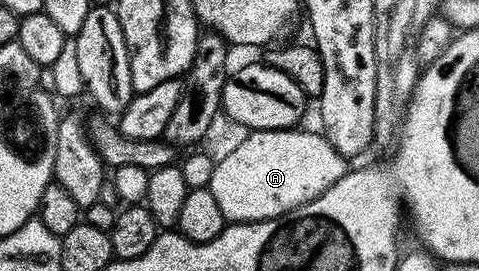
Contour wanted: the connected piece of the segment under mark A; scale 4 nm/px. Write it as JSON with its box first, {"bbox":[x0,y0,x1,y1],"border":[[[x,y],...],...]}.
{"bbox":[207,131,345,224],"border":[[[249,131],[237,148],[216,160],[216,169],[207,187],[222,209],[225,221],[249,224],[281,216],[318,198],[343,178],[345,157],[337,154],[327,136],[319,131],[300,131]]]}

